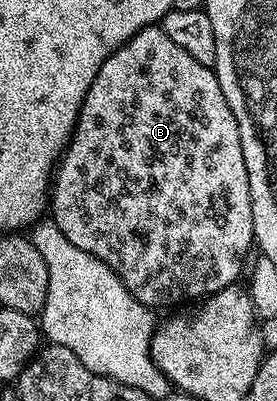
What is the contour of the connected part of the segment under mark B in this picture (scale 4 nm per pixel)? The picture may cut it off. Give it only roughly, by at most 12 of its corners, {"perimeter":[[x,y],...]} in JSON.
{"perimeter":[[145,26],[92,80],[48,214],[140,304],[255,240],[217,74]]}

